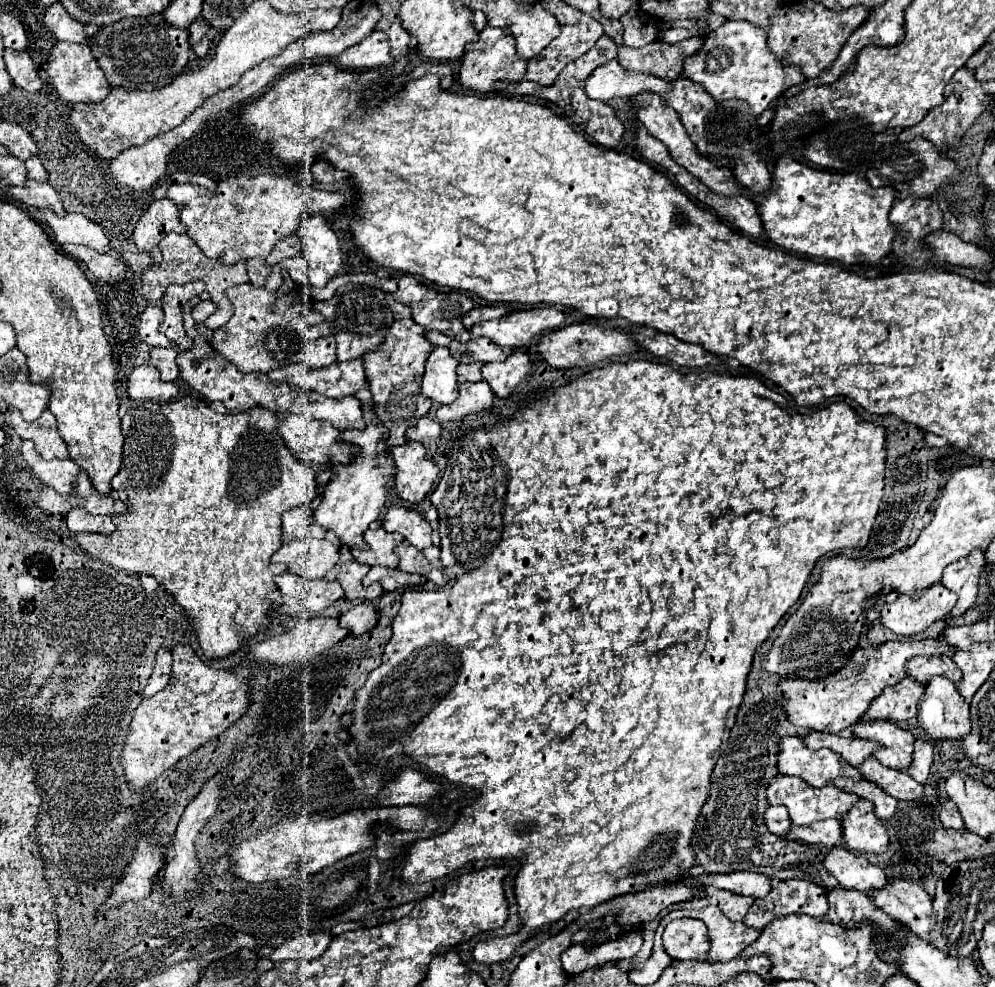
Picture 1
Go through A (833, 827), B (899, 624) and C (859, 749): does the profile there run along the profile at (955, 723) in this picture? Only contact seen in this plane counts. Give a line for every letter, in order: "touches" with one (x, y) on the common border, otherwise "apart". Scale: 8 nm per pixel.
A: apart
B: apart
C: apart

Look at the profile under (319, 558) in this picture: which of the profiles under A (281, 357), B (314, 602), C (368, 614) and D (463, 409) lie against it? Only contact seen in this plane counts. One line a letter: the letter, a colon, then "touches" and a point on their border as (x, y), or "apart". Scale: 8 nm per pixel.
A: apart
B: touches (303, 575)
C: apart
D: apart

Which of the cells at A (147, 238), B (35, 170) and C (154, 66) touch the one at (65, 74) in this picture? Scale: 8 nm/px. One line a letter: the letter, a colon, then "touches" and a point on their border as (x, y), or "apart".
A: apart
B: apart
C: touches (98, 64)

